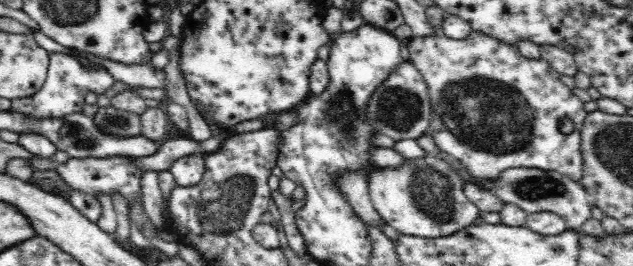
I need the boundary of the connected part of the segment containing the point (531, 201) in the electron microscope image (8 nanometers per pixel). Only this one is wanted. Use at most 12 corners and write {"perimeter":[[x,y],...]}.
{"perimeter":[[533,167],[466,181],[530,213],[559,215],[568,230],[591,217],[579,182]]}

